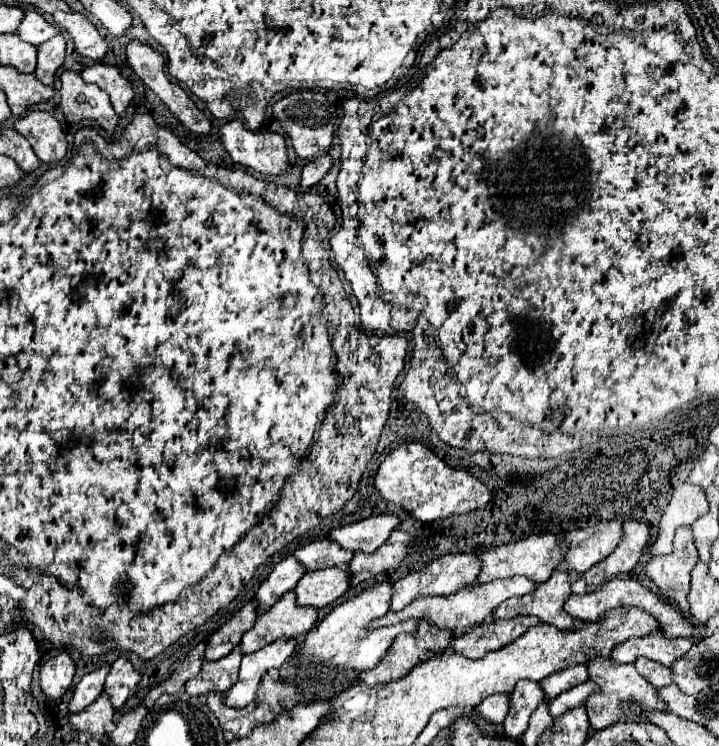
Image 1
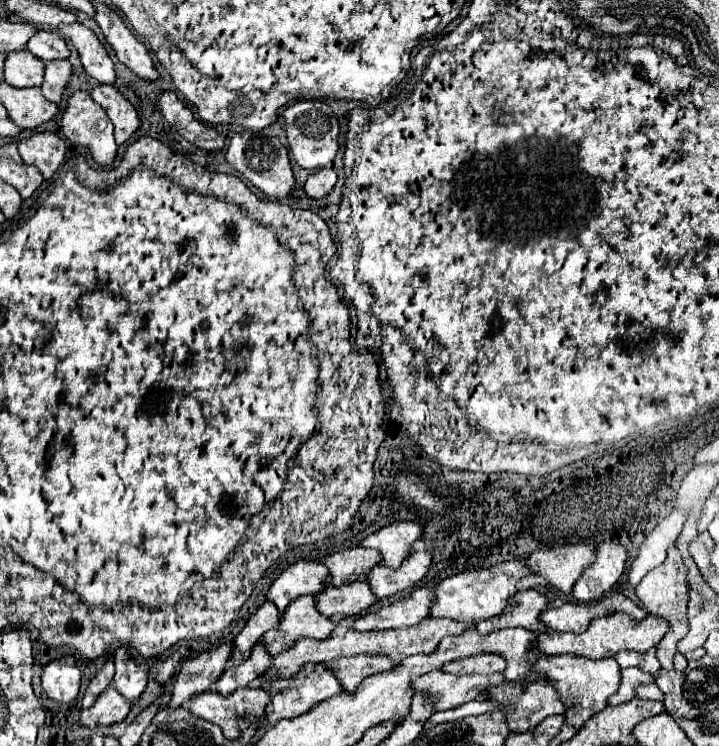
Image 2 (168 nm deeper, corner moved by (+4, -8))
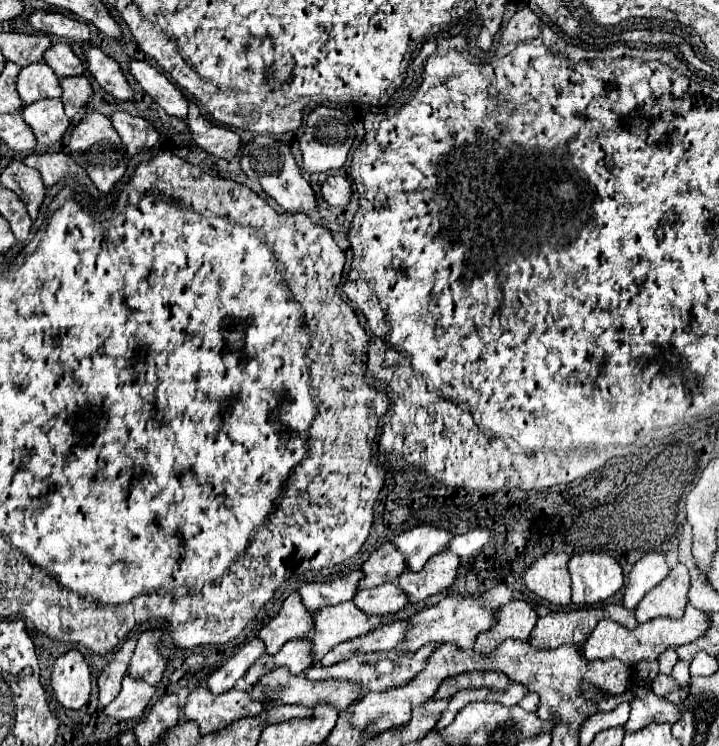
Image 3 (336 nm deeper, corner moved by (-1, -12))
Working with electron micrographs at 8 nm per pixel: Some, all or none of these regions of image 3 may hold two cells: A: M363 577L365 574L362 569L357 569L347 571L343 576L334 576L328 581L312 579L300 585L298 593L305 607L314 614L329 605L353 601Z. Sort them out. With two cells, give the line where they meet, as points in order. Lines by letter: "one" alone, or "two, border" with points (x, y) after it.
A: one

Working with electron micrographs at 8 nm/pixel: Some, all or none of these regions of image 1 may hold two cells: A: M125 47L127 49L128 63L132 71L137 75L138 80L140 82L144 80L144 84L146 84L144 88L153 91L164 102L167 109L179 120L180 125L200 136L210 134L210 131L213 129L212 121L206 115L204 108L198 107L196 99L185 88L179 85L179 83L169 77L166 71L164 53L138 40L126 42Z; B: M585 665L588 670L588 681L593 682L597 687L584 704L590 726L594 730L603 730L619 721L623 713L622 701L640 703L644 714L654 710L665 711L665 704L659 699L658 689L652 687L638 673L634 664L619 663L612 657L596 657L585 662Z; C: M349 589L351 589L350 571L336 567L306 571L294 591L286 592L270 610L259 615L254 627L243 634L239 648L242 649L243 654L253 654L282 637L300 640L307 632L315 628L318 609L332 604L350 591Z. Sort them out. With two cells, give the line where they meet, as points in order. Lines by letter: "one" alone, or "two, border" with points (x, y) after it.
A: one
B: one
C: two, border (293, 591), (295, 600), (300, 605), (311, 606), (317, 609)

